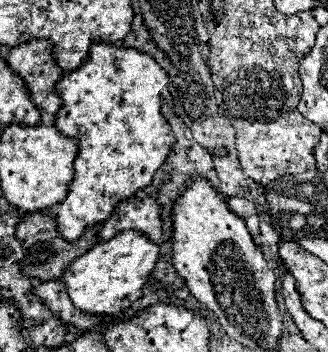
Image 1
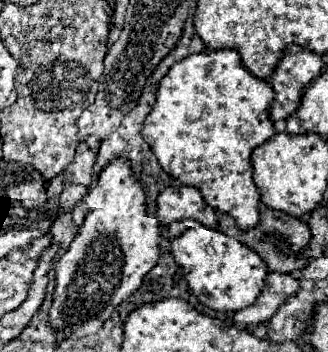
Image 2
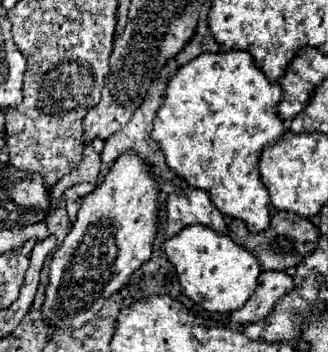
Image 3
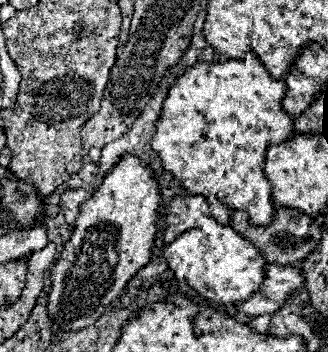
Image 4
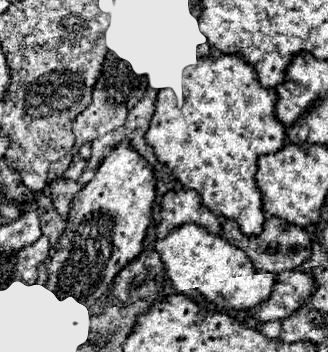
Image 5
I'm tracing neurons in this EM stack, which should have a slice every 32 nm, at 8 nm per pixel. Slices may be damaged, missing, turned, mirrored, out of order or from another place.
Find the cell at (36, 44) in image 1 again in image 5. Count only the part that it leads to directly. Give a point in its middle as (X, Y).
(308, 81)

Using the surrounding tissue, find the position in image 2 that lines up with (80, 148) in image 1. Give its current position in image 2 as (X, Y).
(246, 154)

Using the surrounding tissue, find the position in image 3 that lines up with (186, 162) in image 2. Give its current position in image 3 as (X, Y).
(193, 164)

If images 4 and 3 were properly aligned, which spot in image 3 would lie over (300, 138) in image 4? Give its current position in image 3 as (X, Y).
(296, 141)

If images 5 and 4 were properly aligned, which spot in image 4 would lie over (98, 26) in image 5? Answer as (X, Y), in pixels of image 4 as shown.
(105, 31)

